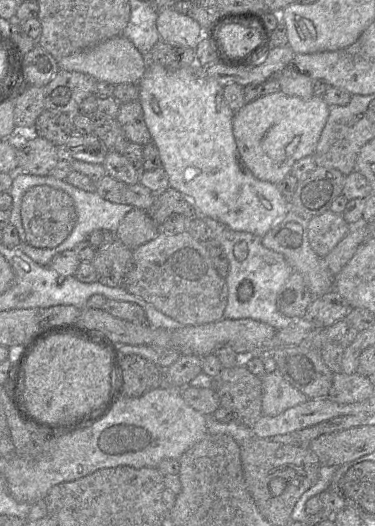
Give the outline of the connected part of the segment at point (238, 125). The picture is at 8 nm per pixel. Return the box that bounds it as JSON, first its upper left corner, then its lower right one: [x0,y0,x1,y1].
[233,91,329,183]

